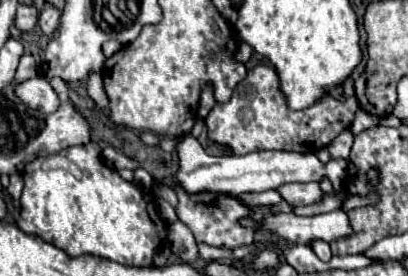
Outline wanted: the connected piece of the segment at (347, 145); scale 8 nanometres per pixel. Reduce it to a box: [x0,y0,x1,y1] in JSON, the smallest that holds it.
[329,129,353,159]

